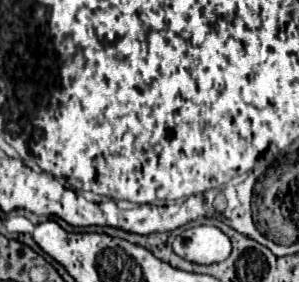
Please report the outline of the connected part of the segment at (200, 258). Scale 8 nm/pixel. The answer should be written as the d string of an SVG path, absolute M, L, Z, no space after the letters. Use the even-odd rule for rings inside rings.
M198 225L194 229L182 231L174 243L174 253L186 261L198 265L212 265L220 263L230 255L230 239L212 225Z

